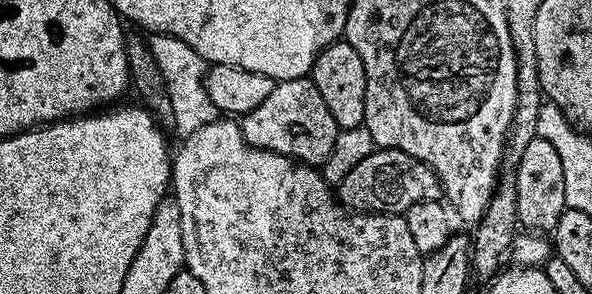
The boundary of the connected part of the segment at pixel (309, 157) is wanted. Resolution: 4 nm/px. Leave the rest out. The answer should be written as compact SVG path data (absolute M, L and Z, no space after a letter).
M310 77L276 82L273 92L269 92L269 96L262 104L257 104L253 112L242 115L241 125L245 140L251 146L262 150L272 150L285 155L286 158L294 158L296 162L306 162L308 166L316 168L322 167L322 162L334 152L335 145L338 144L339 137L341 137L339 125L333 120L325 100L321 100L321 92L317 92Z

